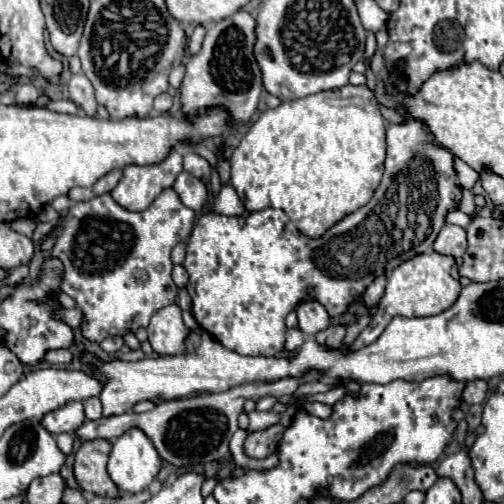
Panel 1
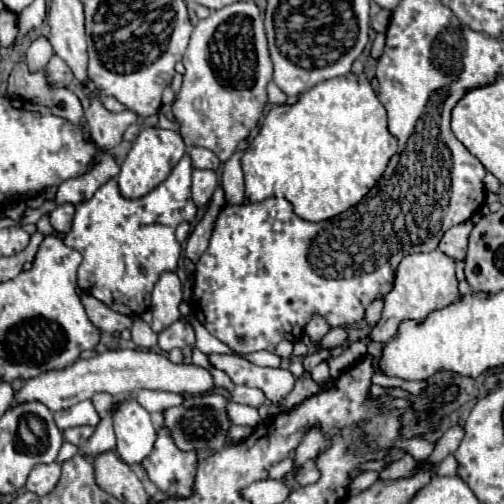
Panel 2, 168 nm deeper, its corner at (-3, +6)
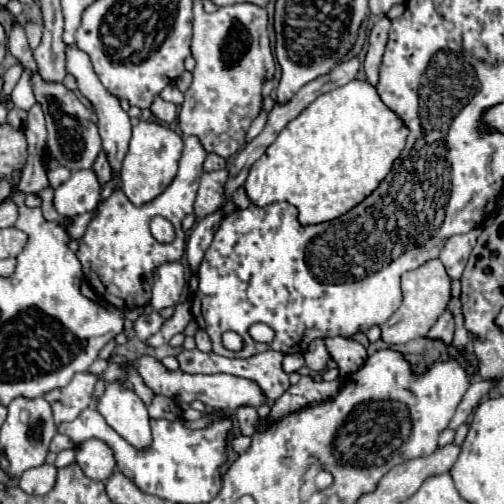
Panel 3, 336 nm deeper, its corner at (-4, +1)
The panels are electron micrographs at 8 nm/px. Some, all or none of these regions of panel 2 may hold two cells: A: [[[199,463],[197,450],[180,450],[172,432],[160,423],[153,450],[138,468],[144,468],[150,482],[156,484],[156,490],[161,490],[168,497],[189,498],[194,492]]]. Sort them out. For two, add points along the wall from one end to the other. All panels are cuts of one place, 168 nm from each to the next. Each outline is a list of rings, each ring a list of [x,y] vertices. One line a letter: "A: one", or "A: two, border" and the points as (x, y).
A: one

